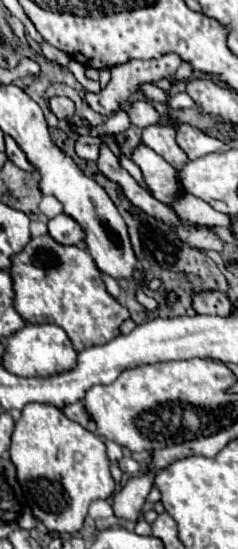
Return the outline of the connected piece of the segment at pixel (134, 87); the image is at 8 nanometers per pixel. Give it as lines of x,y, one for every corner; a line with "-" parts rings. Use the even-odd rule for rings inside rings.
166,54
166,56
158,58
158,60
130,60
130,62
126,62
126,64
114,66
114,68
110,70
110,72
112,72
112,78
110,78
108,86
102,88
98,94
86,92
86,102
88,102
88,106
90,106
94,112
98,112
98,114
102,114
102,116
106,116
106,118
110,118
110,116
114,116
118,110
122,110
124,104
132,102
134,94
140,92
140,86
142,86
142,84
148,84
148,82
154,84
154,82
158,82
158,80
162,80
162,78
170,78
170,76
178,70
180,64
182,64
180,56
176,56
176,54

